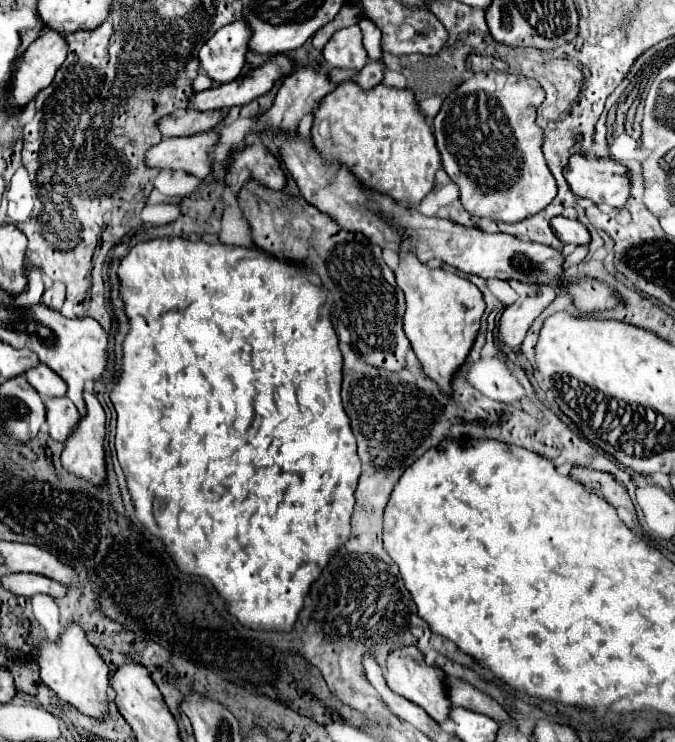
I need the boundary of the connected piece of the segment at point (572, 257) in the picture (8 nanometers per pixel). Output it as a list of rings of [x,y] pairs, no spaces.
[[[578,245],[578,247],[574,247],[568,255],[566,255],[566,265],[578,265],[584,257],[586,257],[586,253],[588,253],[588,245]]]

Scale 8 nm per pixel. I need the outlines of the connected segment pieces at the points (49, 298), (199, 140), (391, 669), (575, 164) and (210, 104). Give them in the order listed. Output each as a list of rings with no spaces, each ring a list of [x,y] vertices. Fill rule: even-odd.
[[[56,281],[56,283],[52,283],[50,289],[44,291],[42,303],[44,303],[46,307],[54,309],[54,311],[60,311],[60,307],[62,307],[62,303],[64,303],[64,295],[66,295],[64,283],[58,283],[58,281]]]
[[[214,129],[192,137],[166,137],[148,149],[146,163],[156,169],[182,169],[204,179],[212,171],[210,149],[218,145],[218,139],[220,135]]]
[[[398,647],[396,651],[392,651],[388,655],[384,677],[386,677],[388,687],[394,693],[406,697],[408,701],[412,701],[418,707],[422,707],[424,711],[428,711],[428,715],[436,723],[442,725],[448,719],[448,713],[450,713],[452,703],[450,703],[450,699],[446,695],[446,689],[444,689],[444,671],[438,669],[438,667],[426,667],[424,655],[416,647]]]
[[[572,155],[572,159],[568,161],[568,165],[564,167],[564,177],[570,185],[570,189],[574,191],[574,195],[578,197],[586,197],[592,199],[596,205],[610,205],[610,207],[622,207],[628,197],[630,197],[630,175],[628,169],[610,159],[610,157],[586,157],[586,155]]]
[[[288,55],[268,57],[262,65],[236,77],[220,87],[194,93],[190,105],[196,109],[230,109],[236,105],[250,103],[252,99],[268,93],[272,85],[292,71],[292,59]]]

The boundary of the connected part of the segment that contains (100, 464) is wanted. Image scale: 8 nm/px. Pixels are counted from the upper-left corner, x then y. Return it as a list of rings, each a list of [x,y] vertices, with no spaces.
[[[84,393],[84,401],[86,401],[86,409],[88,413],[82,415],[78,429],[70,435],[70,439],[64,445],[64,453],[62,453],[62,467],[72,473],[78,479],[90,481],[92,485],[102,485],[106,481],[106,453],[104,453],[104,437],[106,437],[106,415],[102,405],[98,403],[98,399],[92,393]]]

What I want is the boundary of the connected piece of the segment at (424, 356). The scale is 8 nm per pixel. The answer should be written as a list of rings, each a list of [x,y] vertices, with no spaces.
[[[408,251],[400,253],[400,267],[396,269],[396,283],[406,295],[404,331],[420,359],[424,373],[440,387],[444,395],[452,393],[452,377],[462,367],[480,329],[480,317],[486,309],[482,293],[470,281],[442,271],[428,269]]]

